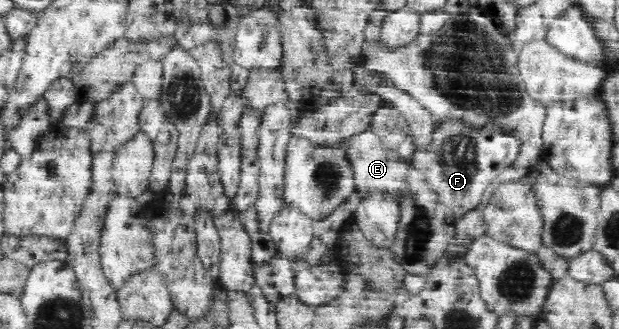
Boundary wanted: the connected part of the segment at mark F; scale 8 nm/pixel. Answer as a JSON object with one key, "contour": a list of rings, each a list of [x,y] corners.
{"contour":[[[447,121],[435,126],[433,146],[429,150],[415,149],[410,163],[427,174],[427,182],[439,194],[439,201],[452,210],[455,219],[461,218],[481,203],[491,179],[510,167],[519,144],[513,137],[501,134],[494,124],[471,128],[460,121]]]}

